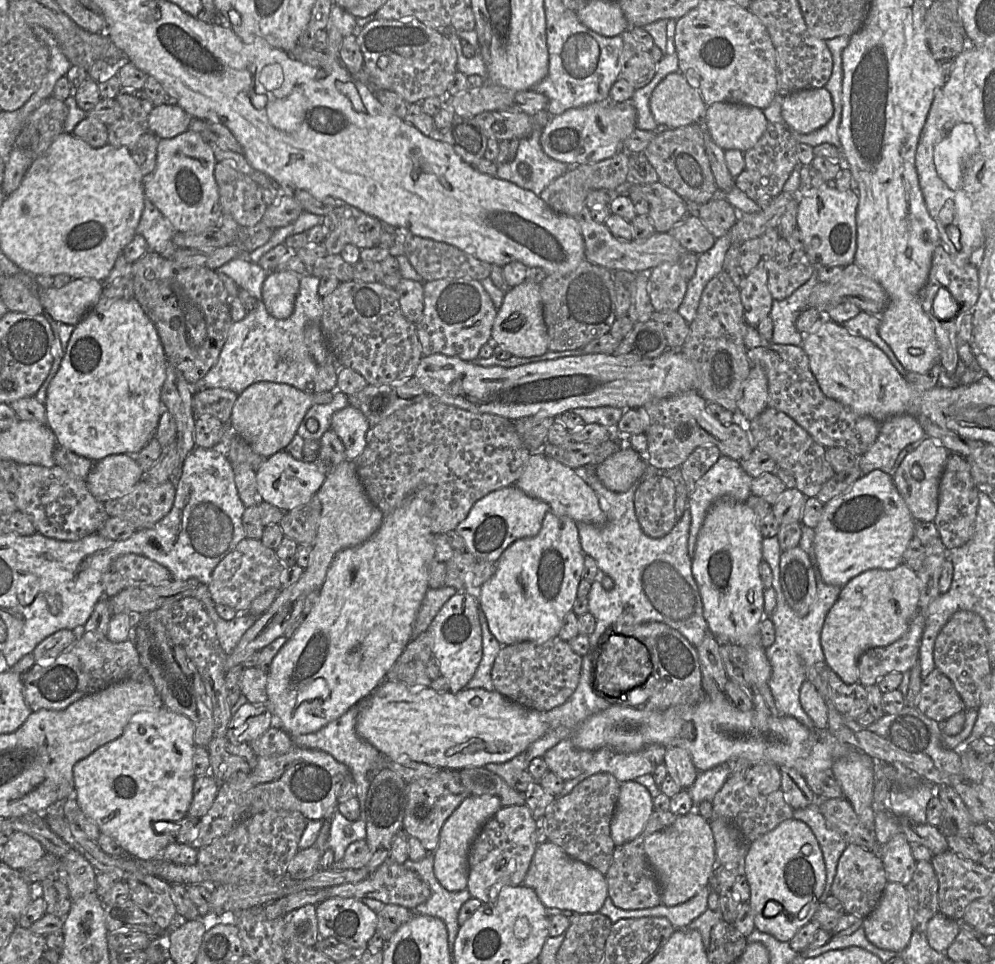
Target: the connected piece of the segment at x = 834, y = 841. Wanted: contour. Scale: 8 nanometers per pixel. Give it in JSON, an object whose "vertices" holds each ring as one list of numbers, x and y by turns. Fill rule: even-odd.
{"vertices":[[816,797,816,801,809,806,802,809,794,809,792,818,801,820,810,827,821,848,826,866,826,885,819,898,819,903,825,903,827,897,831,894,839,858,848,844,820,812,819,800,820,798]]}

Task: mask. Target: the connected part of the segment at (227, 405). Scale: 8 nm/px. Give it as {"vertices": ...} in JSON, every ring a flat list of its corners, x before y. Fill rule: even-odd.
{"vertices":[[224,388,196,391,192,396,192,411,195,422,203,415,212,415,223,424,228,424,238,396,235,392]]}

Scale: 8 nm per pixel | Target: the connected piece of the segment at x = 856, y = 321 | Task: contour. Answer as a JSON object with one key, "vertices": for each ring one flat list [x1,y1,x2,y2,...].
{"vertices":[[861,311,857,316,841,325,847,328,852,334,861,336,875,344,888,356,897,371,906,378,907,371,897,359,889,345,879,335,879,315]]}

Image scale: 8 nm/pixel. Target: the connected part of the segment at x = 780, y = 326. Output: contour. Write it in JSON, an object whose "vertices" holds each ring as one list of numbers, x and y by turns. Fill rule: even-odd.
{"vertices":[[815,269,810,279,788,298,773,299,770,316,773,322,774,343,802,346,805,335,797,330,796,321,807,308,808,298,818,283,817,269]]}

